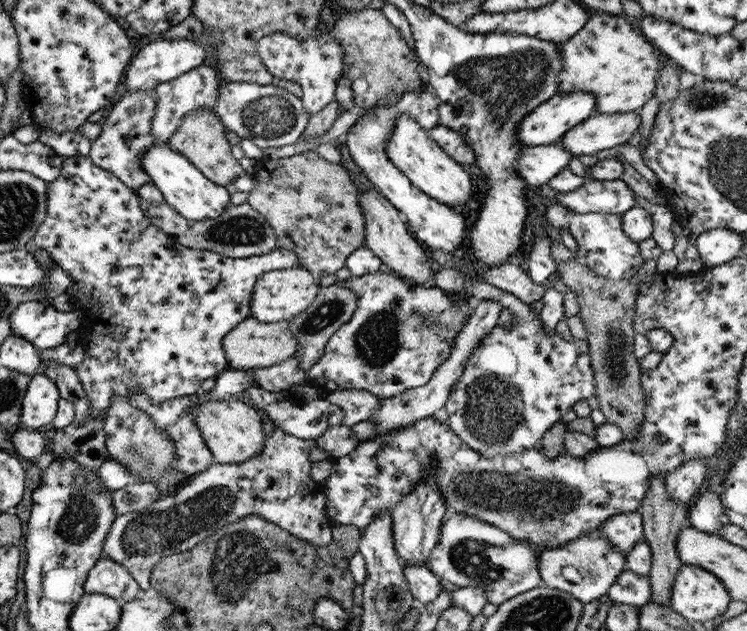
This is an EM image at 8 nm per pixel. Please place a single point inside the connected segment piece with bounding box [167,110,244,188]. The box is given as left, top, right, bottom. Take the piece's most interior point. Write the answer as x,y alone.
200,138

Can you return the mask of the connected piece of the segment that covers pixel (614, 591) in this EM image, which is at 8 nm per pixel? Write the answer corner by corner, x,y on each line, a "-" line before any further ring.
625,569
611,582
604,600
610,604
630,604
637,607
649,603
649,596
651,596
649,575
637,575

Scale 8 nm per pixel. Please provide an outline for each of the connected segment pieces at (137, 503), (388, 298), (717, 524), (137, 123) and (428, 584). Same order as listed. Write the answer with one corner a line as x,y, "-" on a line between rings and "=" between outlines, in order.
133,482
111,493
113,501
113,512
116,516
127,514
127,512
140,511
147,508
151,503
161,497
157,497
157,491
153,482
=
383,268
371,275
364,275
361,277
351,276
341,284
344,284
346,288
349,288
352,292
357,294
357,308
353,310
351,318
349,318
343,326
339,326
339,328
337,328
329,337
329,340
327,340
325,344
325,349
322,351
322,356
317,362
313,363
313,366
310,366
305,371
305,380
308,381
311,387
315,387
322,395
333,392
333,390
359,389
365,390
365,392
369,392
369,394
373,394
373,396
390,397
423,386
431,378
433,371
448,358
454,338
459,334
461,327
465,325
465,321
469,319
469,315
471,315
471,310
473,308
473,303
471,303
471,301
455,302
455,300
445,297
443,292
435,287
435,282
431,282
425,287
414,286
411,282
401,280
401,278
396,277
393,273
389,272
389,270
=
706,488
688,511
687,522
695,530
715,534
715,531
727,525
729,520
724,514
718,494
=
122,91
112,104
111,111
101,124
101,134
91,140
88,156
93,165
108,170
130,189
137,190
142,184
149,183
149,175
141,167
141,156
147,148
157,141
151,135
149,126
153,118
152,93
148,91
=
402,565
403,580
419,607
429,604
440,593
439,579
424,565

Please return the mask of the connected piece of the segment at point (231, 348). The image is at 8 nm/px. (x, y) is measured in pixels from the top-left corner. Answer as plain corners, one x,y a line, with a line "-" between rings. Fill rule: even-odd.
251,316
243,318
223,337
222,350
227,368
249,370
253,367
266,367
288,360
298,353
297,339
289,331
287,322
261,322

